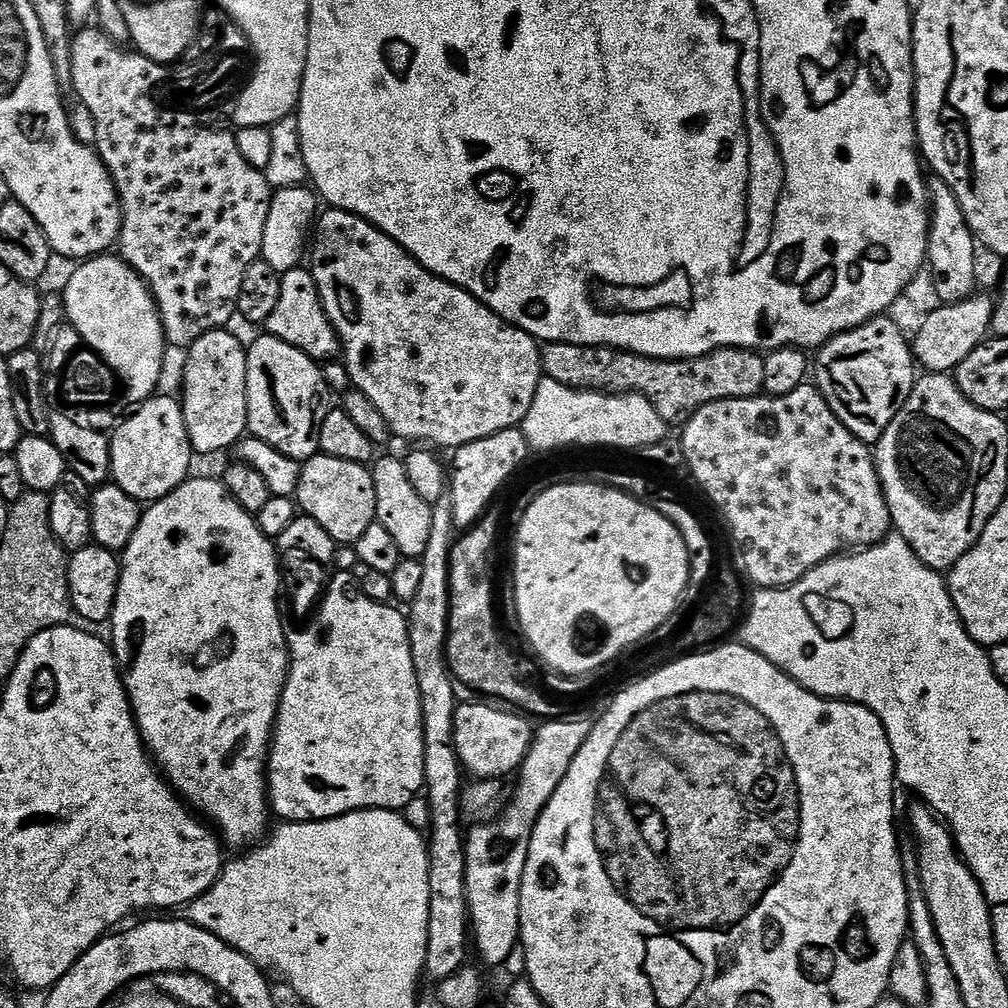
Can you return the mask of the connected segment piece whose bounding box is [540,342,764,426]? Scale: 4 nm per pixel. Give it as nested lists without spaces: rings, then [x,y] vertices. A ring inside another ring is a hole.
[[[548,342],[543,345],[540,353],[540,363],[542,372],[545,377],[553,379],[554,382],[560,383],[564,387],[577,390],[591,390],[601,393],[636,393],[647,398],[657,413],[664,419],[664,423],[668,426],[683,426],[687,424],[688,419],[697,412],[702,406],[713,404],[719,400],[750,400],[753,396],[759,396],[764,392],[764,356],[759,351],[751,348],[719,348],[705,356],[699,356],[693,360],[655,360],[649,356],[639,356],[633,352],[623,352],[621,348],[595,348],[594,346],[586,346],[585,344],[562,344],[559,342]]]

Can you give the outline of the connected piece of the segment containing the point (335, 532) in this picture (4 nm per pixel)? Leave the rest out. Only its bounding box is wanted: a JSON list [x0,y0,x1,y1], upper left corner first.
[295,452,377,545]

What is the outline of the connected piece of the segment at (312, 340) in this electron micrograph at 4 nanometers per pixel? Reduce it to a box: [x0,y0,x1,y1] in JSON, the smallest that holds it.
[266,267,342,362]

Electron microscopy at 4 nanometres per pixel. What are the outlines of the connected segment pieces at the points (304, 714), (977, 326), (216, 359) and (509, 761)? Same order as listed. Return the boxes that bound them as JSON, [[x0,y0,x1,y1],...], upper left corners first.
[[266,572,424,822],[911,294,995,374],[182,328,248,456],[453,703,534,780]]

